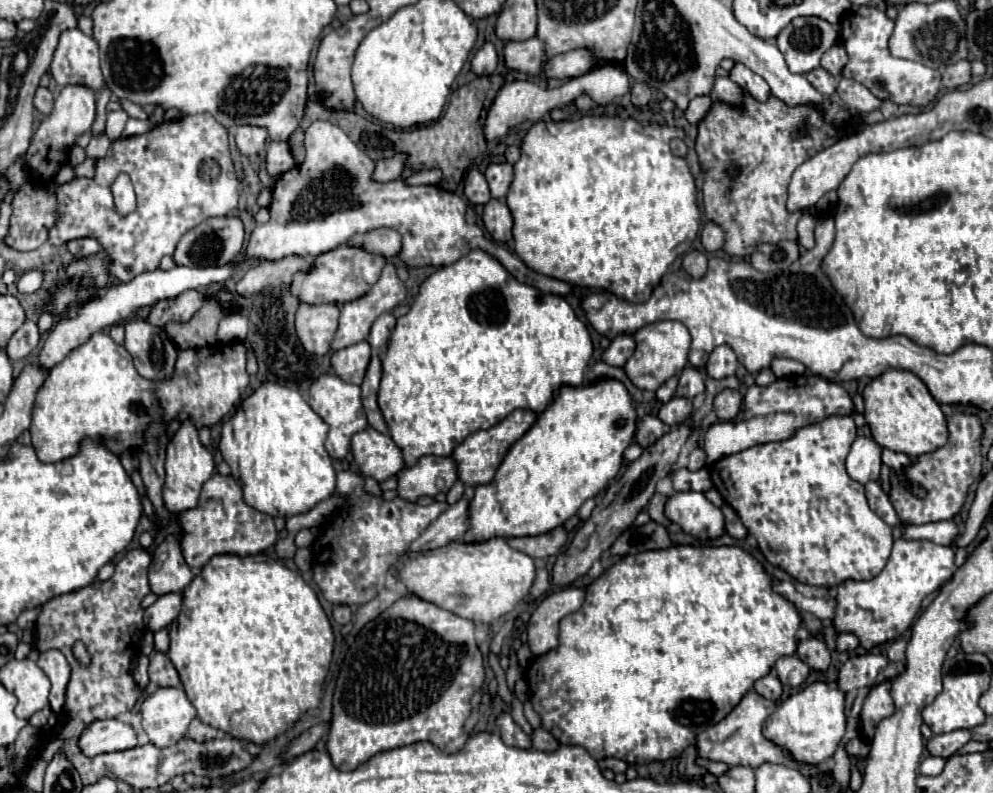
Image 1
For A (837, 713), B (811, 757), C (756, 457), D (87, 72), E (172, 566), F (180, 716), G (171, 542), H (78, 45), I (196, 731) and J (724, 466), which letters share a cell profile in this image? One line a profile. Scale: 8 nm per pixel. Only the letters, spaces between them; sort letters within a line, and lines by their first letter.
A B
C J
D H
E G
F
I

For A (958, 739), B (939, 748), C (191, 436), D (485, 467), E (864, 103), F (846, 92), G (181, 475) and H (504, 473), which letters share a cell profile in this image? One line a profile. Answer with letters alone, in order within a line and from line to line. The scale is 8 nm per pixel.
A B
C G
D
E F
H

